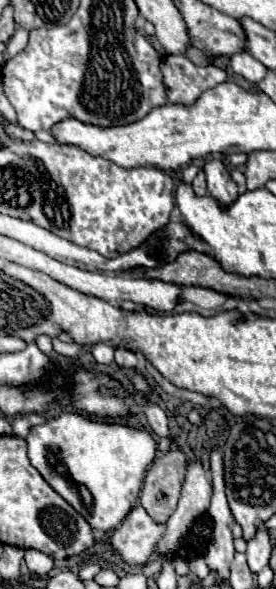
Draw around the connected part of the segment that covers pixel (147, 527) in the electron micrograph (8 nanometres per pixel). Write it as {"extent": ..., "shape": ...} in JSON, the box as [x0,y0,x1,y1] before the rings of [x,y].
{"extent":[107,506,167,566],"shape":[[[135,506],[127,518],[109,534],[107,544],[113,554],[129,566],[145,566],[165,536],[167,524],[155,522],[143,506]]]}

